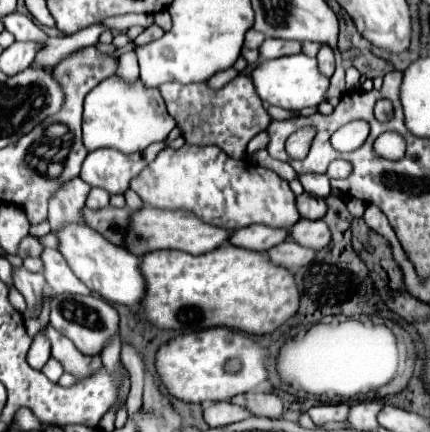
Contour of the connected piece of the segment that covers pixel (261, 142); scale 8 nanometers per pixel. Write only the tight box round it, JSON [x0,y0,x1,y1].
[248,131,270,155]

